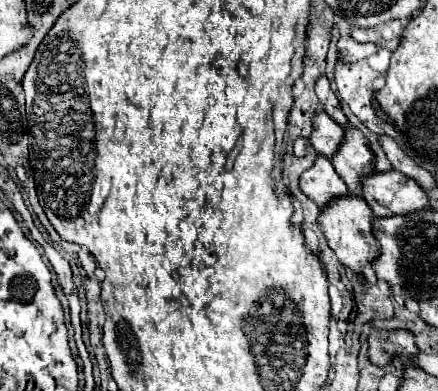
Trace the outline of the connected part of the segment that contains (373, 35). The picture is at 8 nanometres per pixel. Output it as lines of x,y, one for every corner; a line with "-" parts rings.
392,20
386,24
380,24
378,28
350,28
350,36
356,42
372,42
378,48
396,50
396,46
402,40
402,24
400,20

